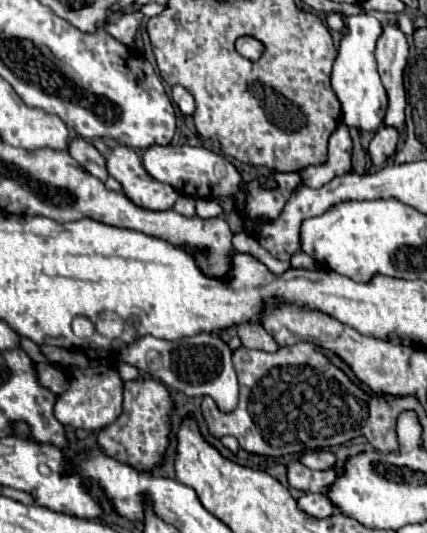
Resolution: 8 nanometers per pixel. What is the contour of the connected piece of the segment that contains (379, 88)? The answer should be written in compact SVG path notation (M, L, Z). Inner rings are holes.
M348 16L344 18L344 34L340 38L338 58L332 70L332 88L342 104L342 122L360 130L376 130L386 112L386 90L376 70L376 44L382 36L382 26L372 16Z

